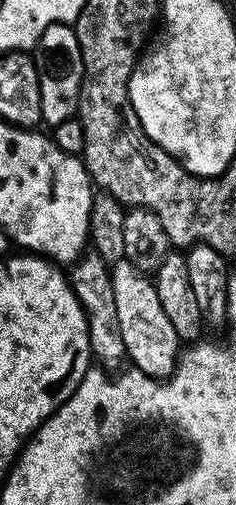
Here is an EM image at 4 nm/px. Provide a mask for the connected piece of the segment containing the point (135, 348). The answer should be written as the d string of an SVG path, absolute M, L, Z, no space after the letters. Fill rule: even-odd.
M126 259L110 266L110 270L113 299L117 303L117 324L121 326L121 339L125 343L127 352L126 360L145 375L160 379L170 378L179 359L181 342L177 331L173 331L173 323L169 323L169 318L165 316L165 311L161 308L161 299L157 299L154 280L137 267L133 267Z

